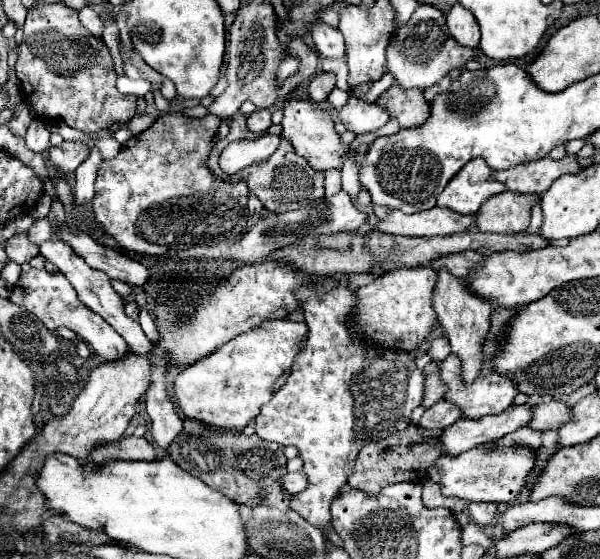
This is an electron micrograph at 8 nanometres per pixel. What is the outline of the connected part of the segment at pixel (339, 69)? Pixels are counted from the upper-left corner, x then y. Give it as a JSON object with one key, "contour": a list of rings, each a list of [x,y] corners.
{"contour":[[[323,59],[323,71],[333,71],[336,74],[336,86],[342,90],[351,90],[347,84],[348,67],[347,63],[340,59]]]}

